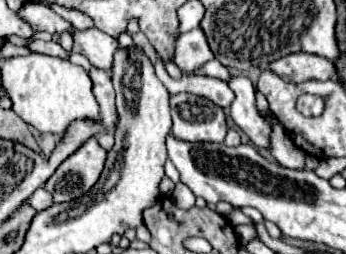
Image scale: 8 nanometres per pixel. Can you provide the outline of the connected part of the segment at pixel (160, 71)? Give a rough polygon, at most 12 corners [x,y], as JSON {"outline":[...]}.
{"outline":[[163,63],[156,75],[170,95],[192,93],[226,109],[232,89],[226,81],[203,75],[173,79]]}

